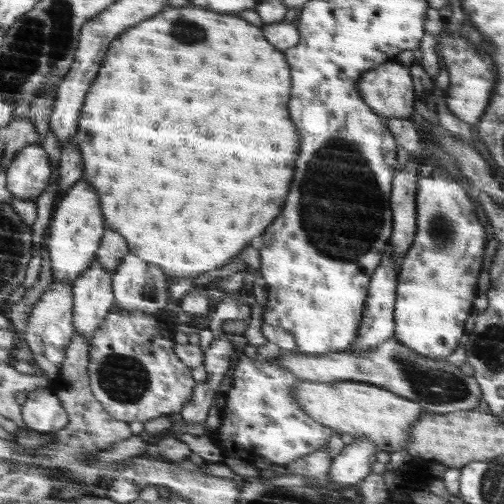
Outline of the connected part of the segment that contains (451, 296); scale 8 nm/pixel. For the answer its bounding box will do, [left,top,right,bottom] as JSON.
[395,169,486,360]

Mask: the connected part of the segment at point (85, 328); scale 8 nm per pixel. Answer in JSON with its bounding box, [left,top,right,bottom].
[73,256,114,341]

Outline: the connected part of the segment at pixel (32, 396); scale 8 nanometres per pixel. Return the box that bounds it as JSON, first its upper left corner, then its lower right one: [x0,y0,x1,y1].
[21,387,69,433]

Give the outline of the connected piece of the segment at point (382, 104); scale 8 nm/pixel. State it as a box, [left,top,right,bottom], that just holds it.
[359,59,414,120]

